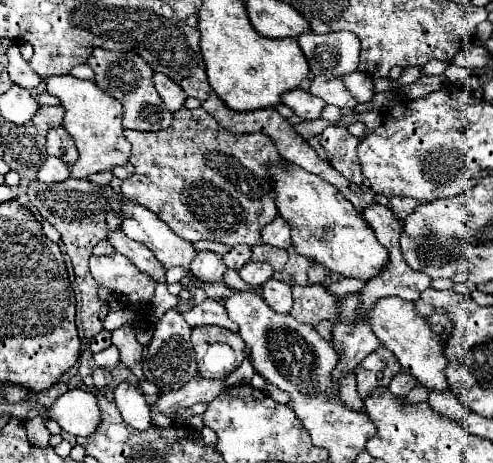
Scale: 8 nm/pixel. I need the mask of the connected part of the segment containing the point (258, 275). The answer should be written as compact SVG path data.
M250 261L250 263L246 263L246 267L238 269L238 275L244 279L244 283L248 283L252 287L258 287L264 281L268 281L272 277L272 273L274 273L272 265L258 263L258 261Z

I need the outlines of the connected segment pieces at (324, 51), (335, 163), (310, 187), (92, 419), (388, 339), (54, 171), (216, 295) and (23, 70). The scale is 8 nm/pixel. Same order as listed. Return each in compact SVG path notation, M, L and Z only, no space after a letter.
M306 31L298 35L296 41L304 51L314 75L344 77L358 69L360 41L354 33L336 31L318 35L314 31Z
M328 125L322 131L322 139L320 139L320 145L326 149L332 167L340 171L348 181L362 185L364 175L360 169L360 161L356 157L358 143L360 139L350 135L346 127L336 127L336 125Z
M292 165L288 171L274 167L270 169L270 177L274 183L278 213L292 225L292 245L300 255L326 265L334 273L362 281L370 281L386 269L386 263L390 261L388 251L376 241L366 219L362 219L354 205L344 199L336 187L298 165Z
M68 389L50 407L50 419L76 437L90 437L98 429L100 417L98 399L88 389Z
M382 297L382 299L378 299L378 303L374 303L366 321L370 323L374 335L380 339L380 343L398 357L398 361L406 373L416 377L428 389L440 389L440 391L448 389L448 383L444 377L446 357L440 347L442 345L440 337L436 333L432 333L430 325L424 321L424 317L420 317L414 311L414 303L402 301L398 297Z
M48 157L38 171L38 179L44 183L58 183L68 177L70 177L70 167L62 163L62 159L58 157Z
M194 279L194 283L198 283L200 287L204 287L206 289L206 295L210 297L210 299L216 299L216 301L224 301L232 291L224 285L224 283L216 283L216 285L202 285L200 281L196 281Z
M10 43L10 47L6 47L6 57L8 57L8 73L10 73L10 79L20 85L20 87L26 87L26 89L34 89L38 87L44 79L32 71L32 67L24 61L20 49L18 49L18 43Z

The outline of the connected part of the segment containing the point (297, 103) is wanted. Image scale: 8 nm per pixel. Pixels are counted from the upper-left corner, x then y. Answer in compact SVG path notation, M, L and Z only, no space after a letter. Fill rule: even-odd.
M294 89L294 91L284 93L282 103L288 105L304 121L318 119L322 115L322 109L326 107L322 99L318 99L316 95L310 95L306 89Z

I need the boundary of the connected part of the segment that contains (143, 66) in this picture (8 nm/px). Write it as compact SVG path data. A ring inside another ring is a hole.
M94 49L88 67L96 73L94 83L106 91L108 95L116 97L124 107L124 129L136 129L136 131L162 131L172 123L172 113L166 113L166 107L160 99L160 95L154 91L154 71L142 59L140 55L134 55L134 51L106 51L106 49Z

